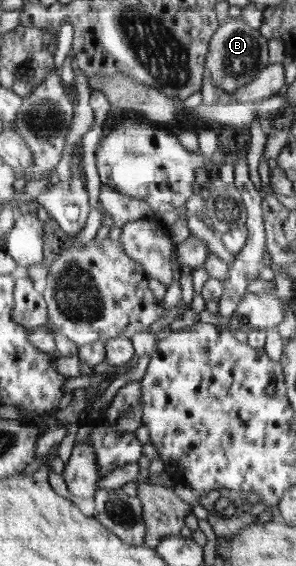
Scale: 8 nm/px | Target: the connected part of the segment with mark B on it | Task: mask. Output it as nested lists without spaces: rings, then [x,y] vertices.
[[[240,17],[228,19],[219,26],[211,39],[210,52],[206,57],[206,69],[210,71],[215,85],[230,94],[249,85],[269,64],[268,40]]]

